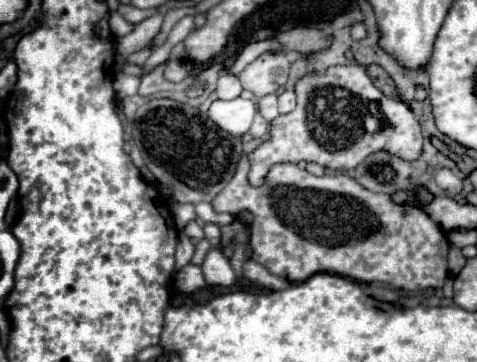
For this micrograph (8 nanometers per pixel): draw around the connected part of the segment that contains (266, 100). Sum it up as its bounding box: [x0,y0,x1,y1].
[259,95,279,121]

